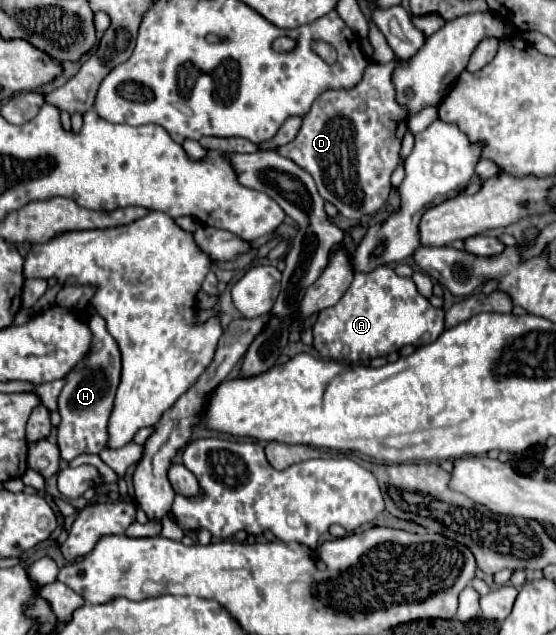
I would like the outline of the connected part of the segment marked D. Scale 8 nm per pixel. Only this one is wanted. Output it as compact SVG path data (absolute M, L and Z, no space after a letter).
M396 60L388 64L368 64L364 70L364 78L358 86L350 90L330 90L324 92L312 106L312 110L304 116L302 128L298 136L286 144L284 148L280 146L276 152L284 158L290 158L296 162L300 168L304 168L318 186L320 196L334 204L344 218L360 220L364 216L376 214L392 192L391 175L394 168L400 164L400 144L402 136L408 128L408 108L398 104L396 100L396 88L392 84L392 74L396 68Z

